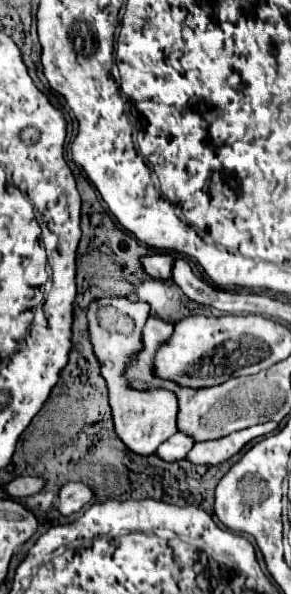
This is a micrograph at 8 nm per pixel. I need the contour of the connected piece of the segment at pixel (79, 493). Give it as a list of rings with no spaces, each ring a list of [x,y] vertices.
[[[82,482],[64,484],[58,494],[58,512],[62,516],[72,516],[78,510],[82,510],[90,498],[92,498],[92,490],[88,486],[84,486]]]

